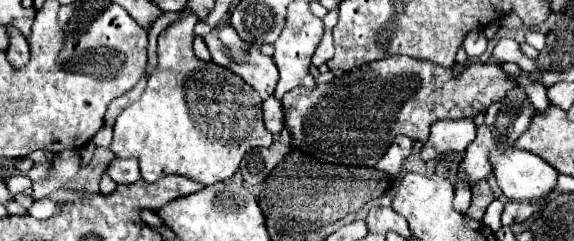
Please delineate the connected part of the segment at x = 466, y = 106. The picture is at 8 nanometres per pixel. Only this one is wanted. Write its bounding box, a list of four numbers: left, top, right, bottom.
[282,56,516,167]

